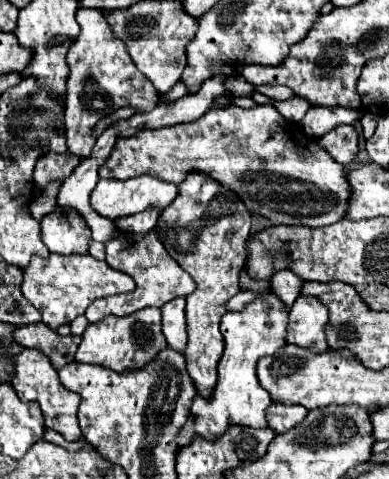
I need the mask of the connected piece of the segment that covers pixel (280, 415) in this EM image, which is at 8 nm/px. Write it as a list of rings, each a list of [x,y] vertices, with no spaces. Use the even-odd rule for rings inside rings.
[[[273,401],[267,407],[267,425],[275,429],[275,433],[285,433],[285,429],[301,423],[301,417],[305,417],[305,413],[307,409],[301,409],[301,405],[285,405]]]

